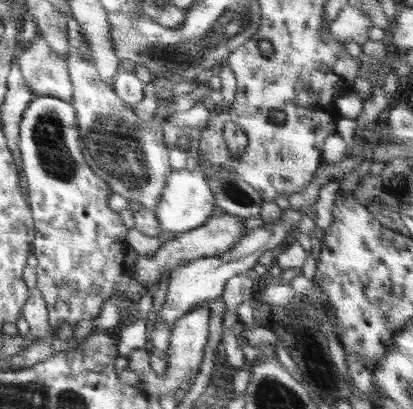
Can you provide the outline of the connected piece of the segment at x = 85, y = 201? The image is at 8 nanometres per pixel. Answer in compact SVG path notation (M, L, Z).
M39 95L24 110L18 135L22 168L28 181L29 209L35 223L34 255L38 259L35 269L38 275L37 289L48 307L48 321L52 329L69 335L76 323L84 319L96 319L105 299L115 295L117 283L128 269L124 257L129 249L126 242L128 227L118 212L109 207L112 190L102 178L98 178L80 147L80 130L76 110L71 102L51 95Z

